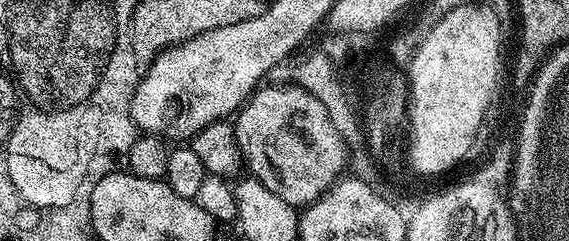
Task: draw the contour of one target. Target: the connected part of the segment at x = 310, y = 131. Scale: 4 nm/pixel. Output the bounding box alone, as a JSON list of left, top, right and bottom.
[234,84,347,208]

